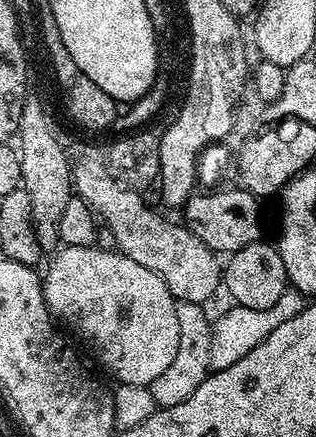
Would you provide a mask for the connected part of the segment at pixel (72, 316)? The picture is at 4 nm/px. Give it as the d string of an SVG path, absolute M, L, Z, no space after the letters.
M99 245L64 246L51 255L52 263L42 274L48 311L65 327L68 325L96 353L97 360L116 377L117 383L149 387L178 356L177 299L173 298L170 288L166 288L162 276L150 272L150 268L138 264L138 260L130 260L130 256L115 248L100 249Z

